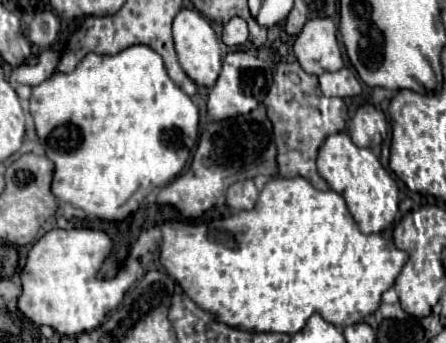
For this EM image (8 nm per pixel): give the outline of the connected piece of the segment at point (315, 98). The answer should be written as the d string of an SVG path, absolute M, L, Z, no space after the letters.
M279 63L273 79L273 87L269 89L269 95L265 97L267 115L275 129L275 141L277 141L277 171L281 177L305 177L309 183L317 189L329 189L325 179L317 173L315 161L319 147L327 139L329 133L339 131L341 125L331 123L329 109L321 109L323 93L319 89L319 81L315 75L307 75L297 63Z

